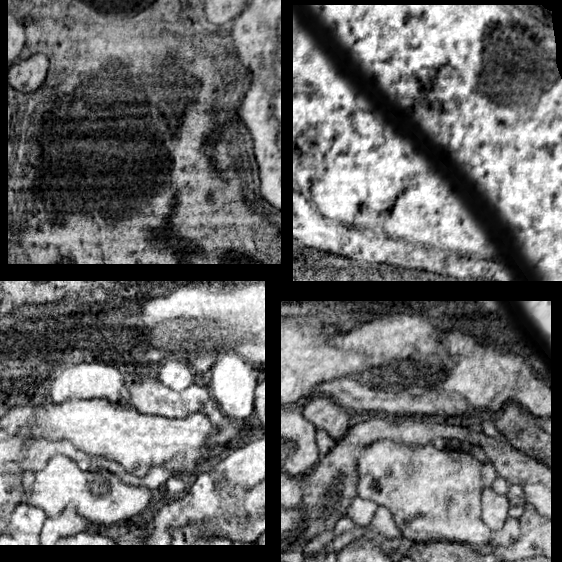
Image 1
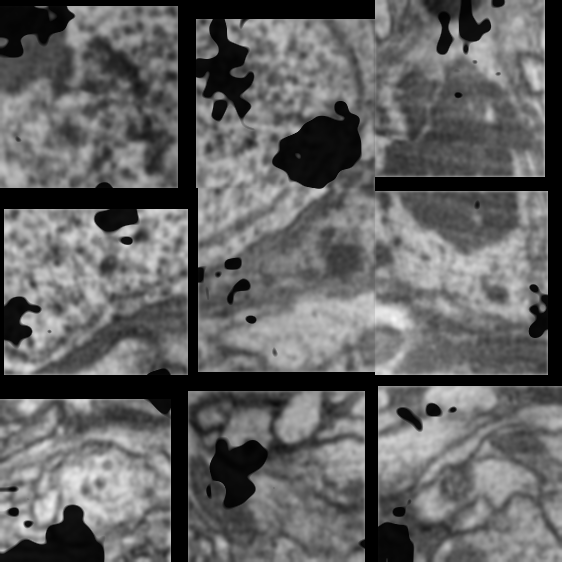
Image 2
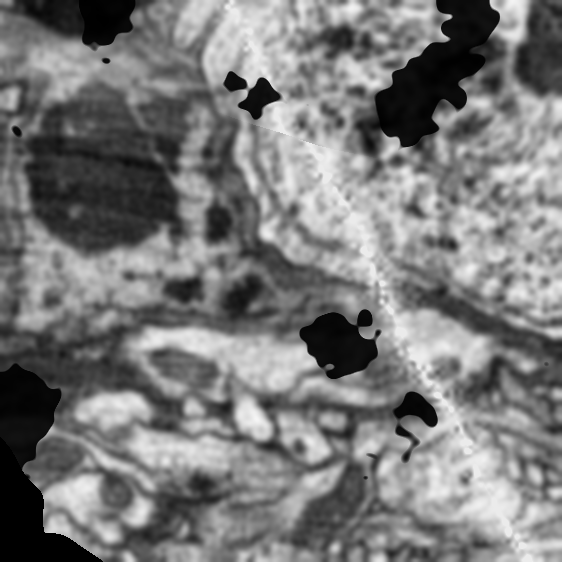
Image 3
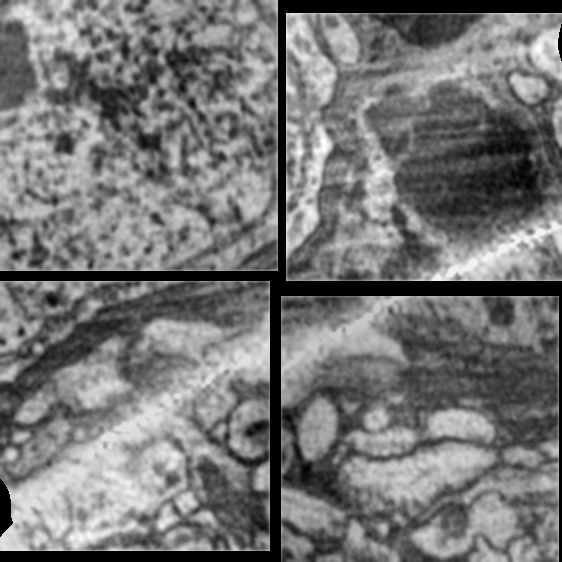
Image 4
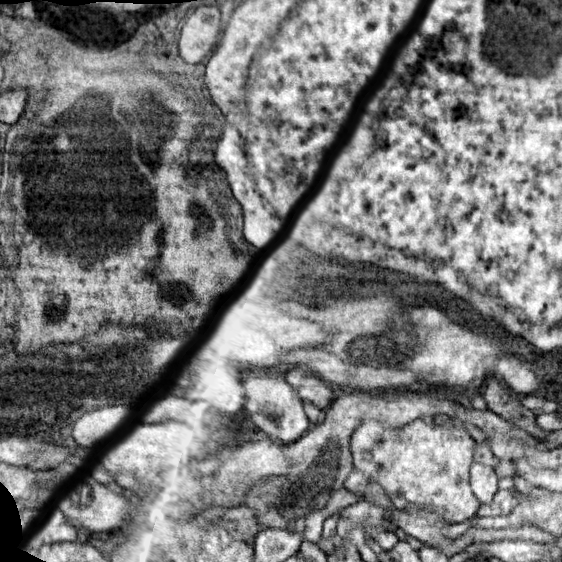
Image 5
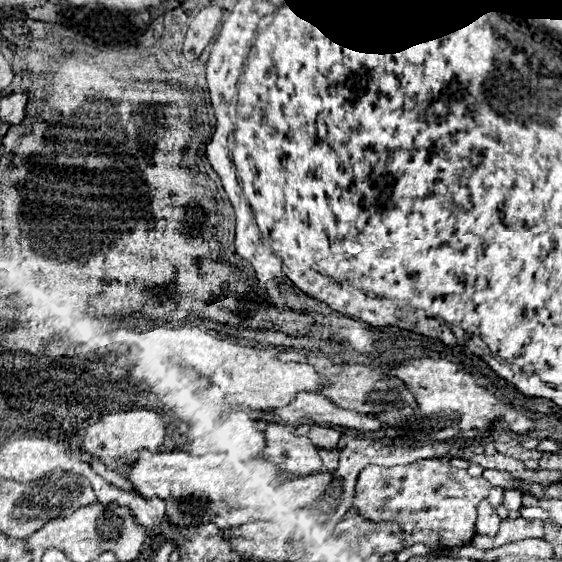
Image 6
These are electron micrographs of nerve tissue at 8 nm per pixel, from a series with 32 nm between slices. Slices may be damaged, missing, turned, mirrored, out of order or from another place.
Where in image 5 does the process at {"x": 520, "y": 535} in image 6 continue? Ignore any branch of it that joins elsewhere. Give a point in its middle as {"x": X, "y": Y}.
{"x": 505, "y": 501}

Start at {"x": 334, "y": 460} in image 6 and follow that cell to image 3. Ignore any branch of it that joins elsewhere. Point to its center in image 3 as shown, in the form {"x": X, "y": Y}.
{"x": 343, "y": 445}

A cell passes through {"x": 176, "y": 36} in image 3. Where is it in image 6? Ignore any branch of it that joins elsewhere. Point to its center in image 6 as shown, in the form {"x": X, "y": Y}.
{"x": 201, "y": 32}

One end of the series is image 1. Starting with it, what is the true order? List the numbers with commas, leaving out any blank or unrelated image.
1, 4, 5, 2, 3, 6

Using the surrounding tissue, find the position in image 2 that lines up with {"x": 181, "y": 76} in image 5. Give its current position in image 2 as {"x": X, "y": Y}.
{"x": 390, "y": 51}

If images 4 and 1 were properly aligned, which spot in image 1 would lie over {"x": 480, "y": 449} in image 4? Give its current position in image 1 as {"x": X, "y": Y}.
{"x": 68, "y": 409}

